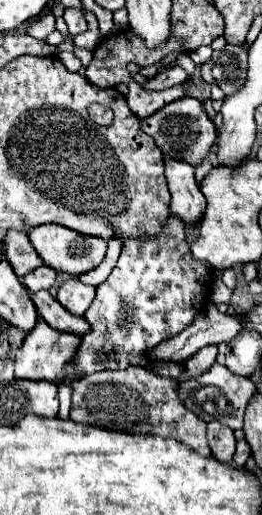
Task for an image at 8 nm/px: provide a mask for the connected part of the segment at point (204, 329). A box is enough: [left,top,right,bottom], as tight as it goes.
[150,305,244,361]

